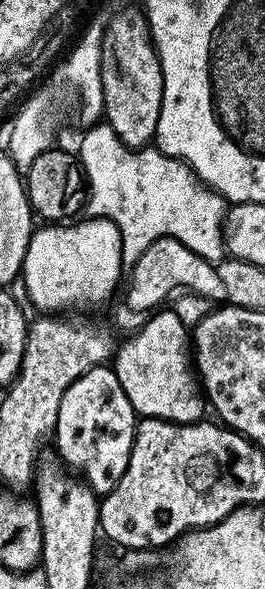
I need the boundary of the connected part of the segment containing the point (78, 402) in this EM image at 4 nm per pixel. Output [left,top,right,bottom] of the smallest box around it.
[54,364,138,496]

